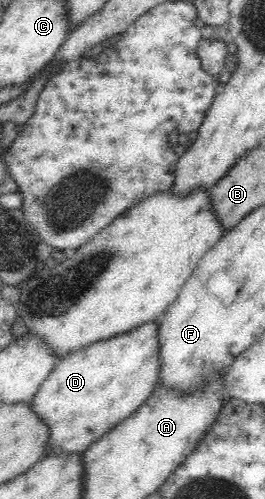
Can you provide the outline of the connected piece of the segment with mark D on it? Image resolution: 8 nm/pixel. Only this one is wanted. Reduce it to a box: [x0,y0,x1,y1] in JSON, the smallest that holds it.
[30,322,158,457]

